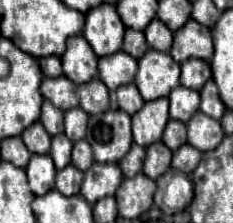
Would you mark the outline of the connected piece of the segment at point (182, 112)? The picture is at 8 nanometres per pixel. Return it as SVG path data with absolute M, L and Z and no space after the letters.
M178 86L170 92L170 118L188 122L194 112L198 112L200 106L200 94L196 90L188 90L184 86Z

